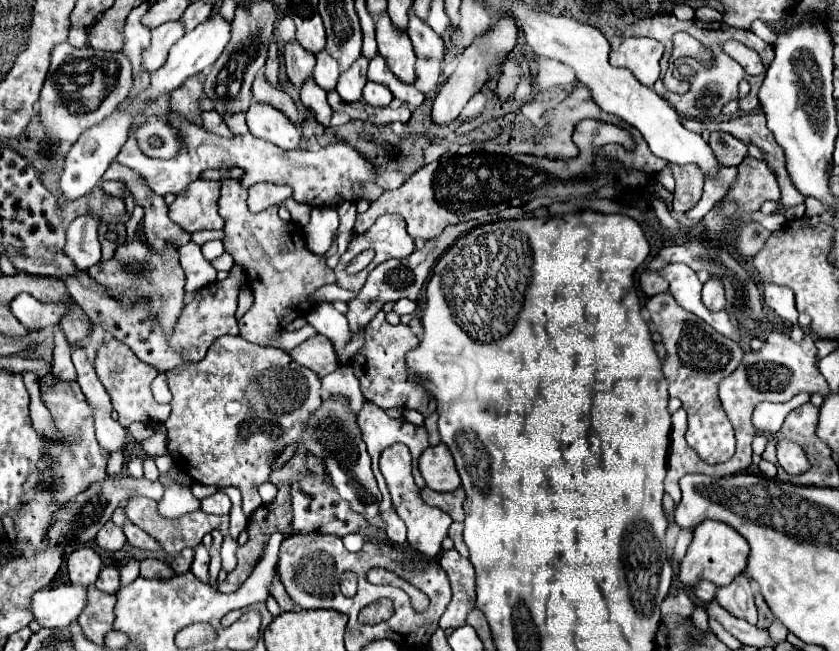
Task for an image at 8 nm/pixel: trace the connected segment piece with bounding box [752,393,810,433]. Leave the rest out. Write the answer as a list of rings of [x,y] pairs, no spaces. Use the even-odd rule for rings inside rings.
[[[800,393],[796,395],[794,399],[790,399],[788,403],[770,403],[770,402],[761,402],[754,408],[752,414],[752,423],[754,423],[754,429],[760,431],[760,433],[774,433],[782,427],[786,415],[804,405],[806,401],[810,401],[810,397],[806,393]]]

